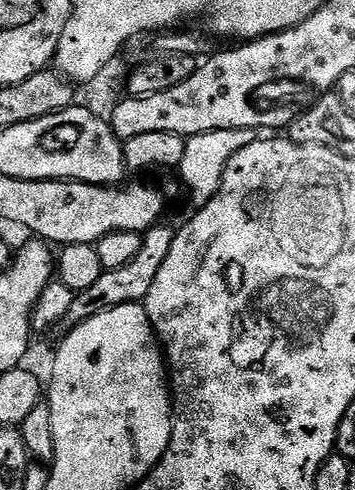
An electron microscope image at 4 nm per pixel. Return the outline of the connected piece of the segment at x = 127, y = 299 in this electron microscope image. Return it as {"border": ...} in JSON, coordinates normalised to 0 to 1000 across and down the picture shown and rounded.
{"border":[[[465,455],[437,457],[423,469],[406,473],[397,514],[386,516],[375,533],[363,533],[363,541],[341,541],[341,549],[293,553],[285,565],[273,565],[265,582],[251,582],[251,590],[214,600],[206,631],[194,631],[194,639],[177,649],[175,673],[200,676],[217,663],[251,655],[251,647],[287,635],[366,618],[406,616],[439,573],[445,551],[454,549],[465,527],[476,520],[493,490],[493,473],[487,463],[476,465],[465,461]]]}

